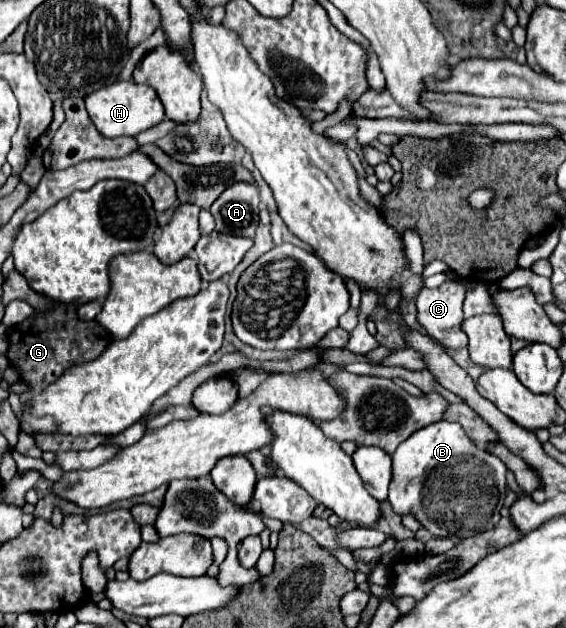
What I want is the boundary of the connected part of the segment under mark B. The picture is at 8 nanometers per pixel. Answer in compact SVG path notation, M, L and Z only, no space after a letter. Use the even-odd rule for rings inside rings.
M437 421L431 423L419 431L415 431L407 441L403 441L397 451L391 455L392 459L392 479L389 485L389 503L399 515L413 515L431 535L435 537L471 537L479 531L493 529L497 525L499 509L501 509L501 495L505 493L505 463L485 451L479 449L463 431L459 423L449 423L449 421ZM465 487L475 487L475 515L465 511Z

